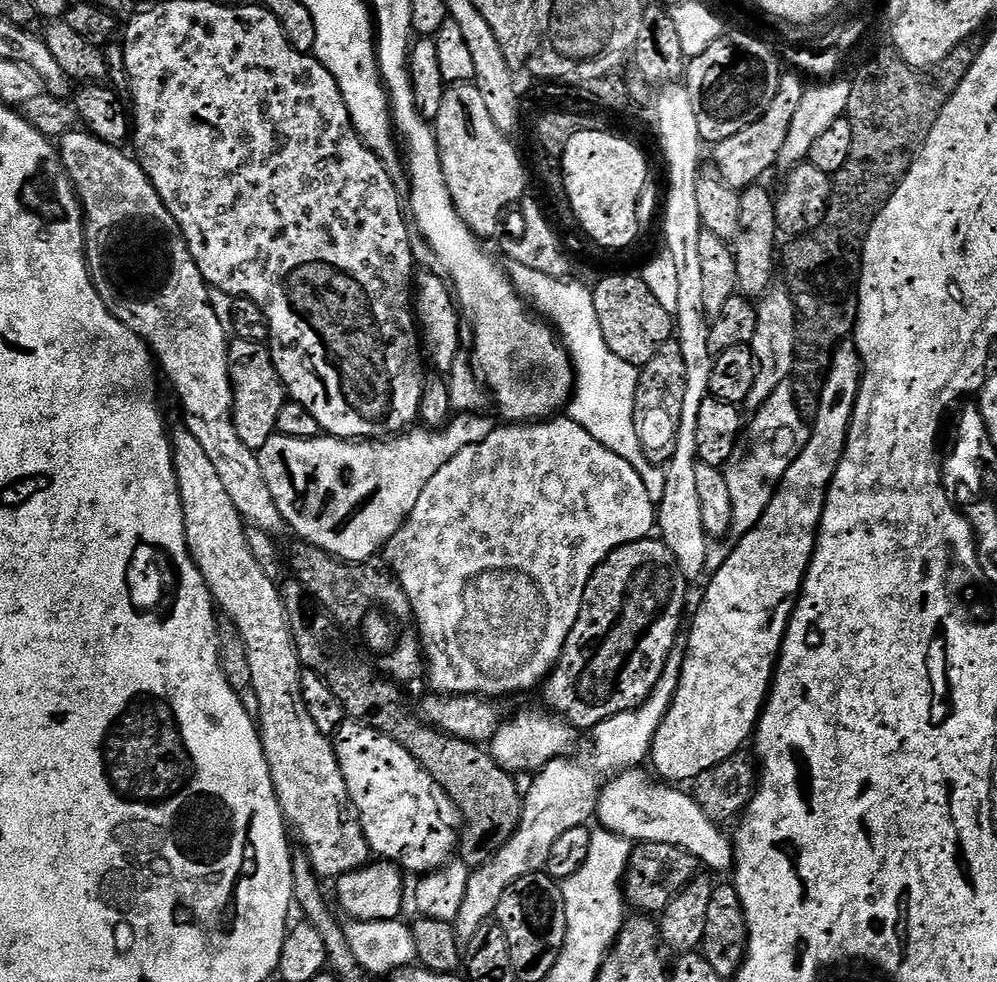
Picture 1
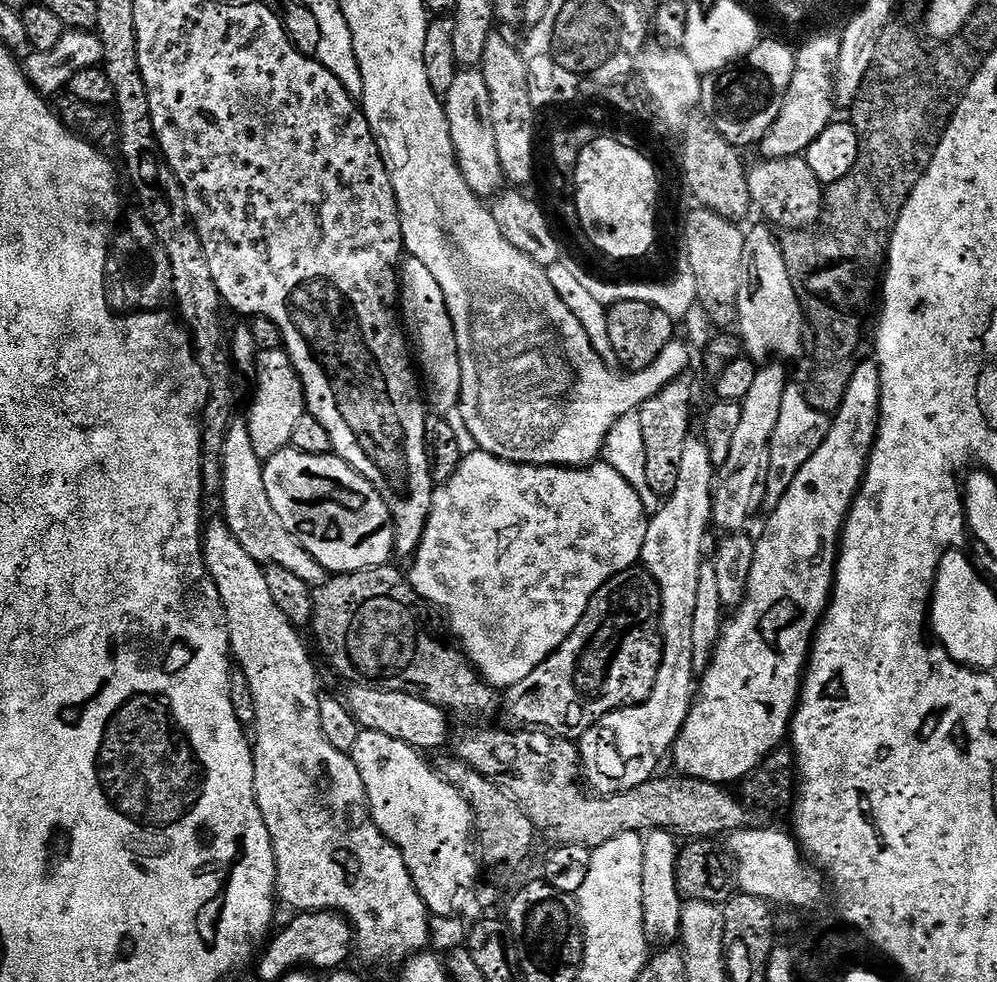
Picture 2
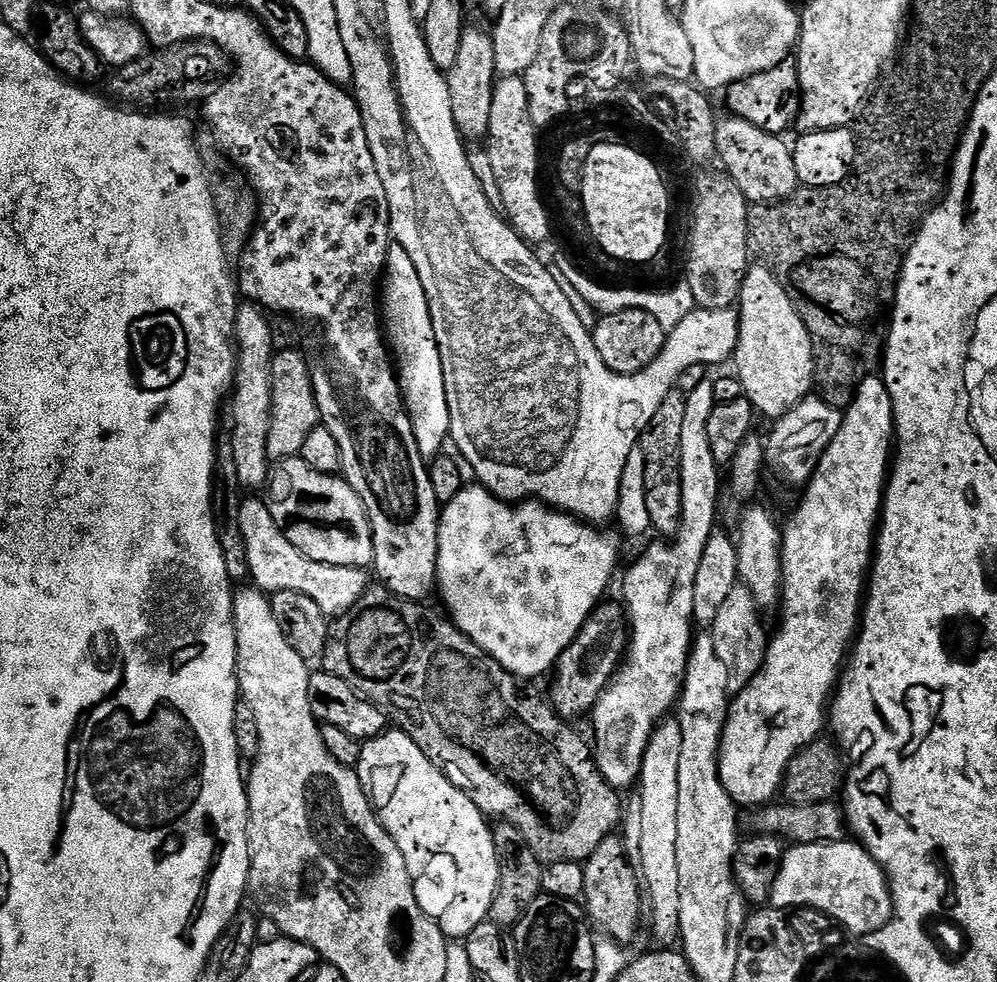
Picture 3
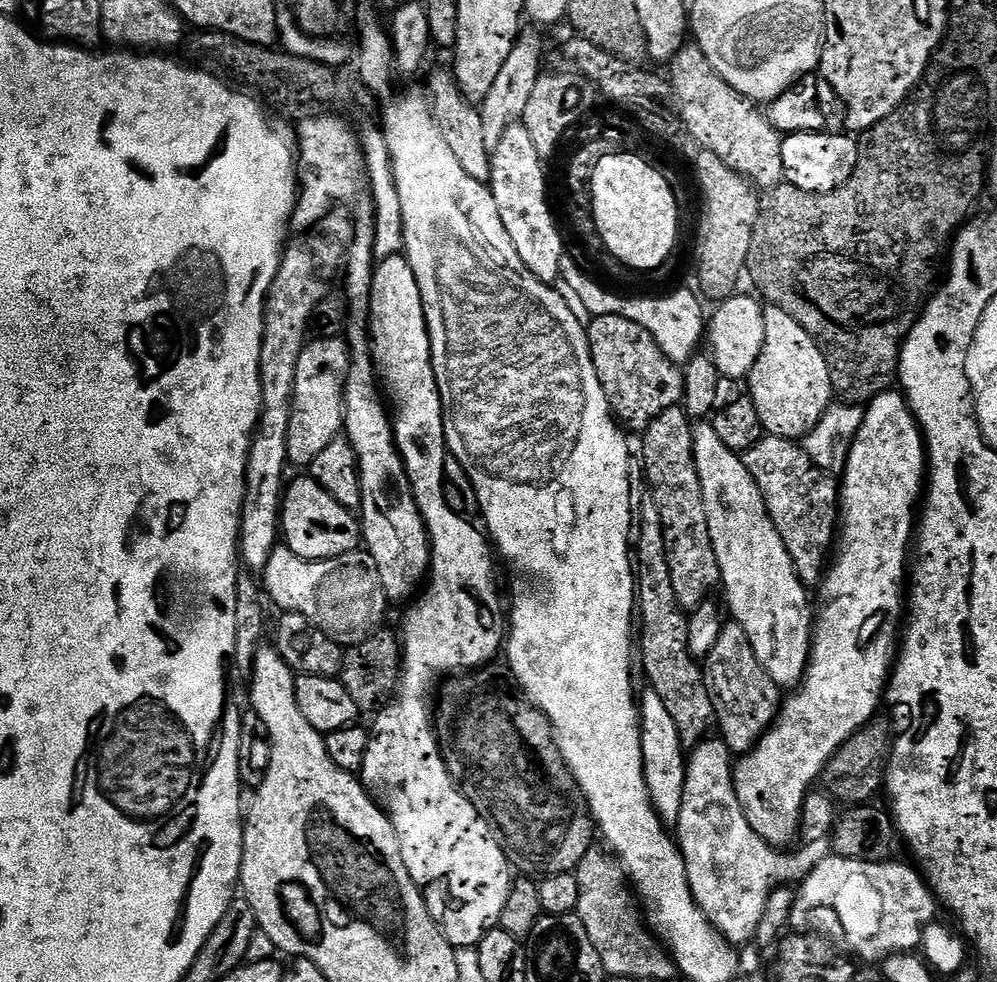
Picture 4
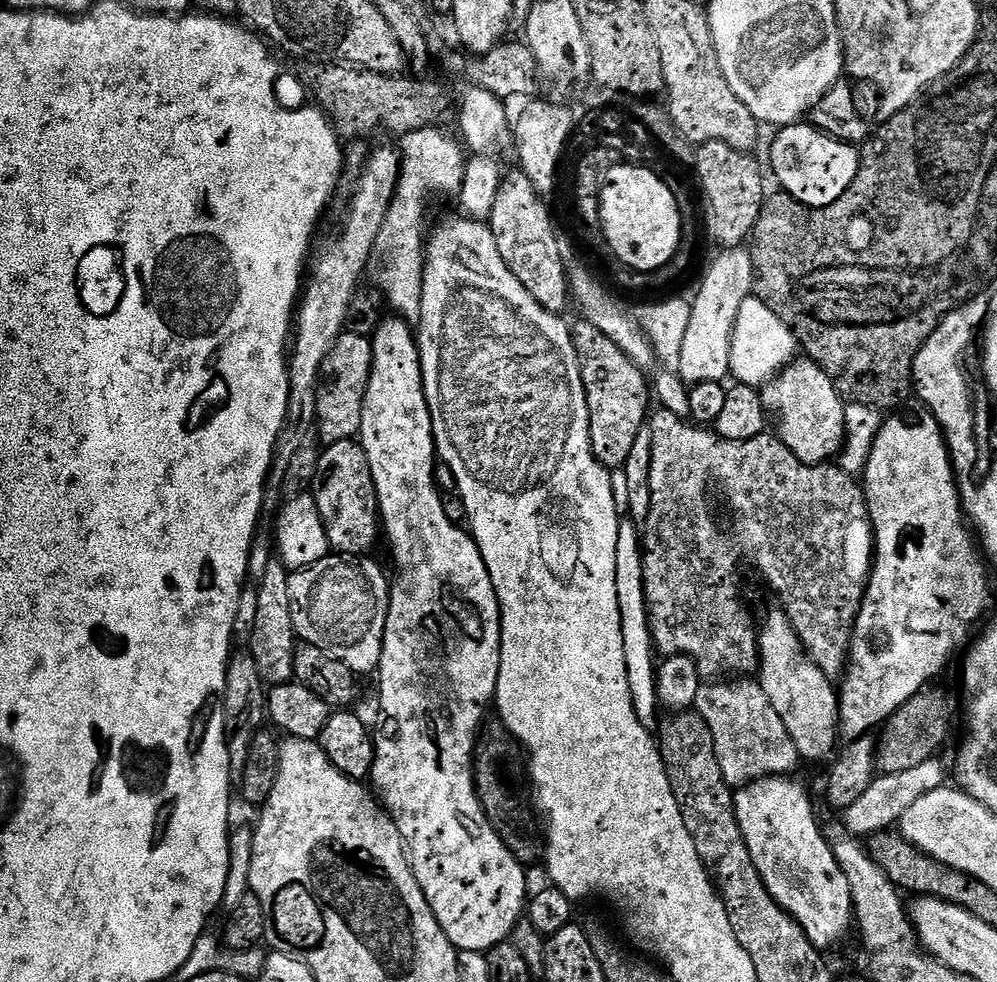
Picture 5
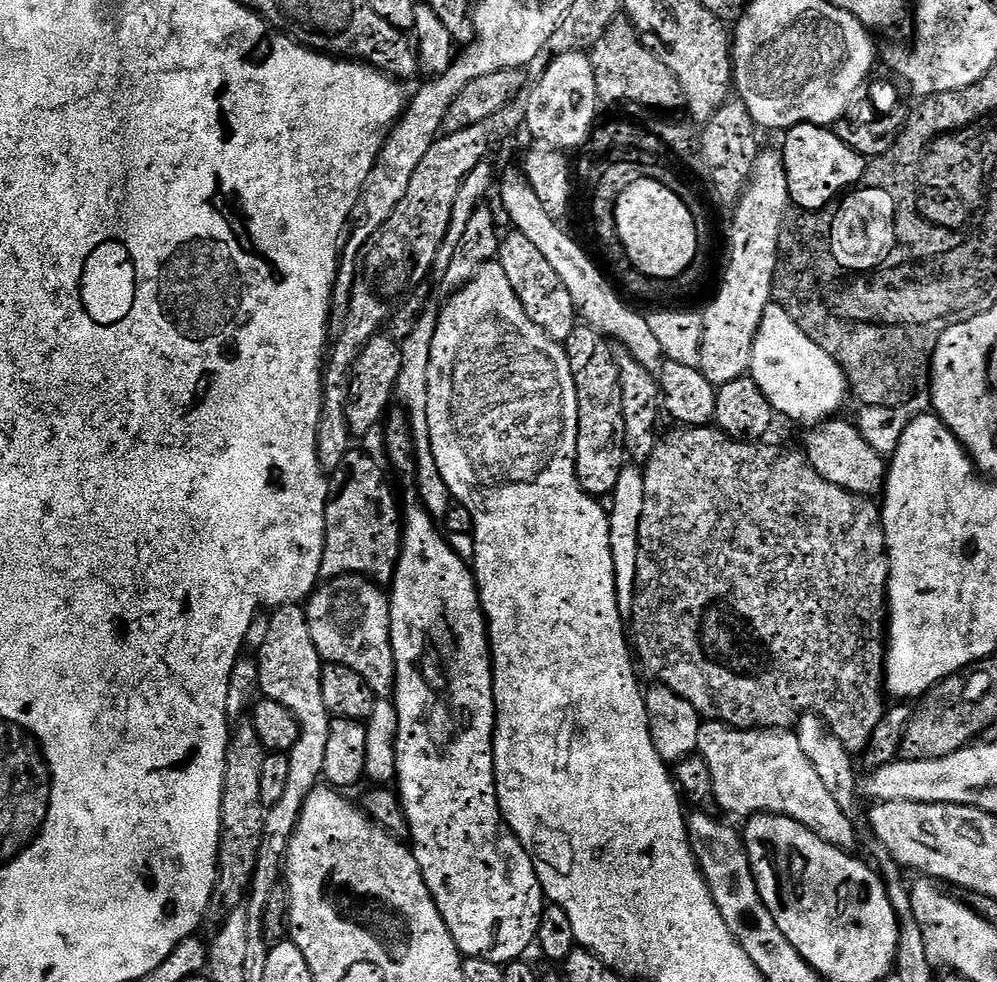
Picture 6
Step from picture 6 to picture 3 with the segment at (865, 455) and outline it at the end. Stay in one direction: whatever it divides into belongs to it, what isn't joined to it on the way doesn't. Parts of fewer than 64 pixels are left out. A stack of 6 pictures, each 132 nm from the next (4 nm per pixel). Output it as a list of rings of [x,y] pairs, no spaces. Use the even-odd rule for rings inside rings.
[[[762,262],[753,263],[744,276],[738,311],[740,333],[734,375],[757,413],[775,422],[809,399],[811,392],[808,391],[813,391],[816,359],[812,353],[812,339],[794,302],[790,302],[790,294],[786,294],[782,282],[778,282]]]

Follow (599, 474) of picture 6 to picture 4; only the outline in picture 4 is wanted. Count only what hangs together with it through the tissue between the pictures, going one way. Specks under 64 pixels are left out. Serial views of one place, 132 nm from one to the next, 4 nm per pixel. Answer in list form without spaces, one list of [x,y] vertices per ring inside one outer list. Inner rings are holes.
[[[602,315],[593,317],[586,331],[591,360],[608,405],[617,421],[629,431],[643,433],[662,410],[683,403],[685,371],[668,359],[646,328],[620,315]]]

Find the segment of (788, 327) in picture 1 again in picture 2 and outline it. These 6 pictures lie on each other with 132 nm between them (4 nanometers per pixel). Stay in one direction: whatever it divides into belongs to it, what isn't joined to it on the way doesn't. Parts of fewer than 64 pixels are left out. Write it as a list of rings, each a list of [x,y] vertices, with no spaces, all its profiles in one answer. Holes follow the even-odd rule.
[[[780,362],[761,365],[746,398],[740,401],[740,421],[733,433],[728,458],[719,465],[713,489],[712,521],[723,533],[736,534],[743,531],[750,516],[764,505],[770,462],[769,442],[777,426],[782,398],[788,387],[785,368]]]

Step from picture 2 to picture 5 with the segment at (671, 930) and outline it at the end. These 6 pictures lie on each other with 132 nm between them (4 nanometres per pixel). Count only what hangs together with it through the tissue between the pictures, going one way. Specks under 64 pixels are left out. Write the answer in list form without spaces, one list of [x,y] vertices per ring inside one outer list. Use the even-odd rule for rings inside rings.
[[[630,520],[621,521],[619,526],[618,554],[616,555],[616,585],[618,586],[620,617],[623,620],[623,647],[626,650],[628,677],[639,720],[650,730],[655,729],[660,703],[656,690],[657,665],[655,645],[649,629],[648,604],[645,602],[644,546]]]

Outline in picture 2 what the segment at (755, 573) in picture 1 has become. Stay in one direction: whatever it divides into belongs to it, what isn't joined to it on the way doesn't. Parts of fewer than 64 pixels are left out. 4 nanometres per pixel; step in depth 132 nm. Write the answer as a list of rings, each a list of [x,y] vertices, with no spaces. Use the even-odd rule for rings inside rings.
[[[865,358],[856,365],[840,408],[831,417],[822,446],[818,446],[818,450],[814,450],[814,454],[798,470],[778,506],[767,513],[764,533],[755,537],[756,549],[744,598],[723,621],[711,664],[699,677],[686,722],[672,743],[670,760],[676,763],[677,773],[711,784],[732,786],[749,776],[767,756],[785,743],[792,714],[796,710],[812,637],[820,627],[820,617],[832,595],[844,518],[860,489],[860,483],[864,481],[864,470],[879,423],[880,365],[875,359]]]

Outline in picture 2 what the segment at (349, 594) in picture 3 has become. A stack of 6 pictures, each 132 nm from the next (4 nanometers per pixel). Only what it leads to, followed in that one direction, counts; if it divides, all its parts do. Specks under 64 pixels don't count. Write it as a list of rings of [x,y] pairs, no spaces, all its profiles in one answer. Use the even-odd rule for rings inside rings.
[[[233,419],[228,427],[226,442],[222,446],[222,518],[238,539],[246,554],[262,566],[276,564],[289,570],[300,581],[310,586],[318,586],[327,580],[327,569],[323,568],[307,550],[288,532],[283,521],[270,504],[263,477],[264,463],[254,454],[254,445],[250,442],[247,423],[243,419]]]

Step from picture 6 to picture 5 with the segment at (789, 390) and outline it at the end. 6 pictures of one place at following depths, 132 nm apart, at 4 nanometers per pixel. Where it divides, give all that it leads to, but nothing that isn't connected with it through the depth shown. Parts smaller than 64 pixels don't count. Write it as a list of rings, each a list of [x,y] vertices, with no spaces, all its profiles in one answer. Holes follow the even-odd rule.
[[[755,298],[744,301],[733,328],[731,375],[737,376],[735,379],[739,383],[759,389],[780,375],[785,365],[797,355],[795,352],[798,352],[798,341],[791,328],[787,328],[778,318],[778,314]]]

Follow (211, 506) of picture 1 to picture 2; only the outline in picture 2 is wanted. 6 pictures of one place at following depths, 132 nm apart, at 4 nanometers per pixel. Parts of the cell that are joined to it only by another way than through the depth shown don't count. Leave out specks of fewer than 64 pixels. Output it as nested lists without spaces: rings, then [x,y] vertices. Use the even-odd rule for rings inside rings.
[[[217,518],[217,520],[207,521],[206,527],[202,532],[202,547],[204,550],[204,565],[208,567],[208,573],[210,578],[214,582],[214,586],[218,590],[220,595],[220,601],[224,607],[224,617],[228,620],[228,643],[230,645],[231,655],[238,663],[239,671],[246,674],[246,682],[250,682],[250,694],[254,694],[254,710],[256,711],[256,723],[254,725],[254,731],[256,731],[256,740],[254,736],[254,747],[252,750],[252,761],[254,762],[254,794],[256,795],[256,801],[258,802],[258,810],[262,814],[262,818],[266,822],[266,830],[270,832],[270,842],[272,843],[272,849],[276,855],[276,894],[281,905],[289,904],[290,907],[296,908],[297,913],[302,912],[339,912],[349,924],[352,925],[352,935],[354,937],[354,948],[355,951],[360,951],[360,956],[368,964],[396,964],[395,966],[401,965],[409,956],[419,953],[421,950],[427,949],[430,944],[430,913],[428,907],[425,906],[423,898],[418,894],[418,890],[414,886],[412,881],[412,875],[410,870],[406,866],[406,862],[402,858],[402,854],[397,850],[386,837],[384,837],[378,830],[378,826],[372,820],[372,812],[368,809],[368,799],[366,798],[366,790],[362,786],[362,774],[358,774],[358,766],[352,761],[351,755],[342,750],[335,749],[334,746],[326,740],[325,734],[322,734],[322,726],[318,722],[318,702],[320,696],[318,691],[316,692],[316,668],[312,665],[312,660],[308,657],[308,648],[300,641],[300,636],[297,629],[290,621],[286,618],[286,614],[282,614],[282,610],[278,610],[278,605],[274,602],[274,597],[271,596],[269,588],[266,587],[266,578],[264,577],[264,568],[262,565],[255,561],[254,558],[246,554],[246,550],[242,548],[237,538],[234,538],[234,534],[231,533],[223,519]]]

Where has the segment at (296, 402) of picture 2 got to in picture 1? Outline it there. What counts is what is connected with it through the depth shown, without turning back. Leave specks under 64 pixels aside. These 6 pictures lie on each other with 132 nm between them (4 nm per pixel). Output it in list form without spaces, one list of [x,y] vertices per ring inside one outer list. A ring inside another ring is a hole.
[[[233,339],[228,346],[228,369],[232,375],[232,421],[238,430],[238,438],[242,438],[242,442],[246,442],[248,448],[259,450],[266,446],[270,437],[276,435],[278,414],[286,402],[284,384],[280,381],[280,375],[272,361],[271,347],[267,343]]]

